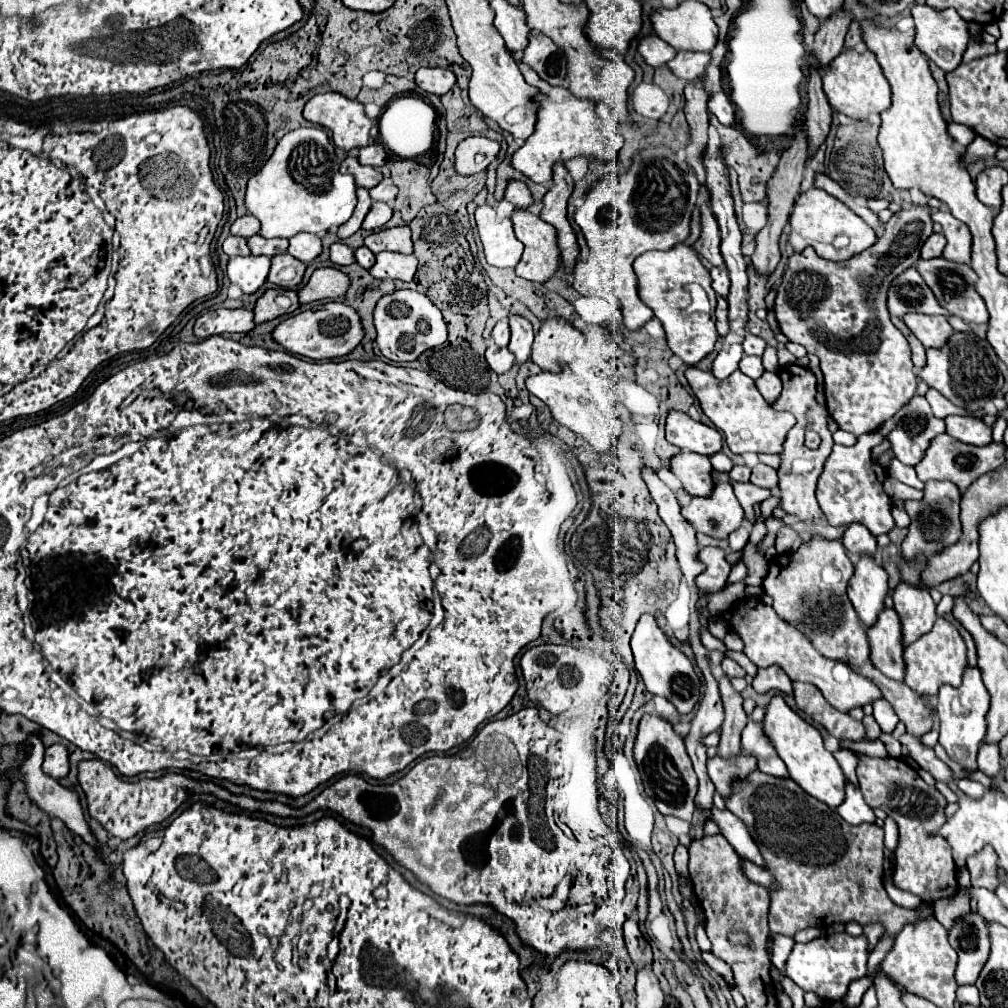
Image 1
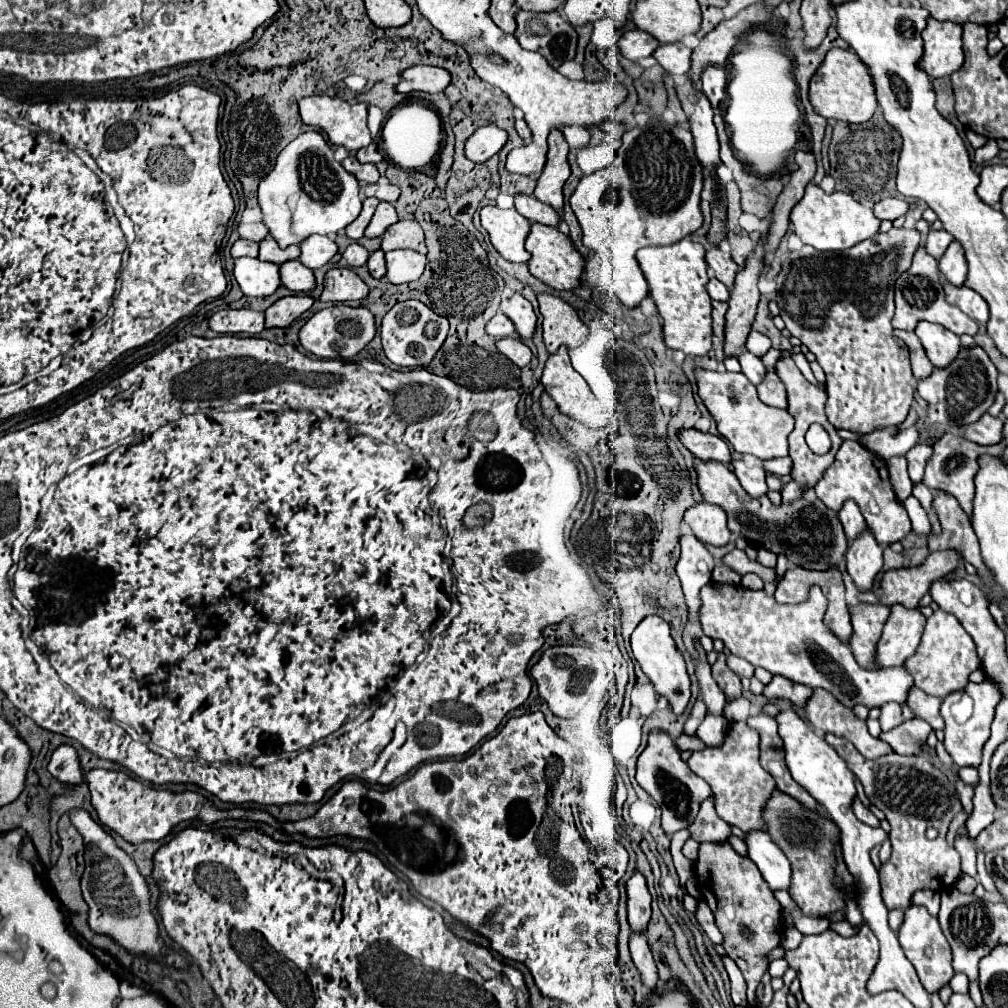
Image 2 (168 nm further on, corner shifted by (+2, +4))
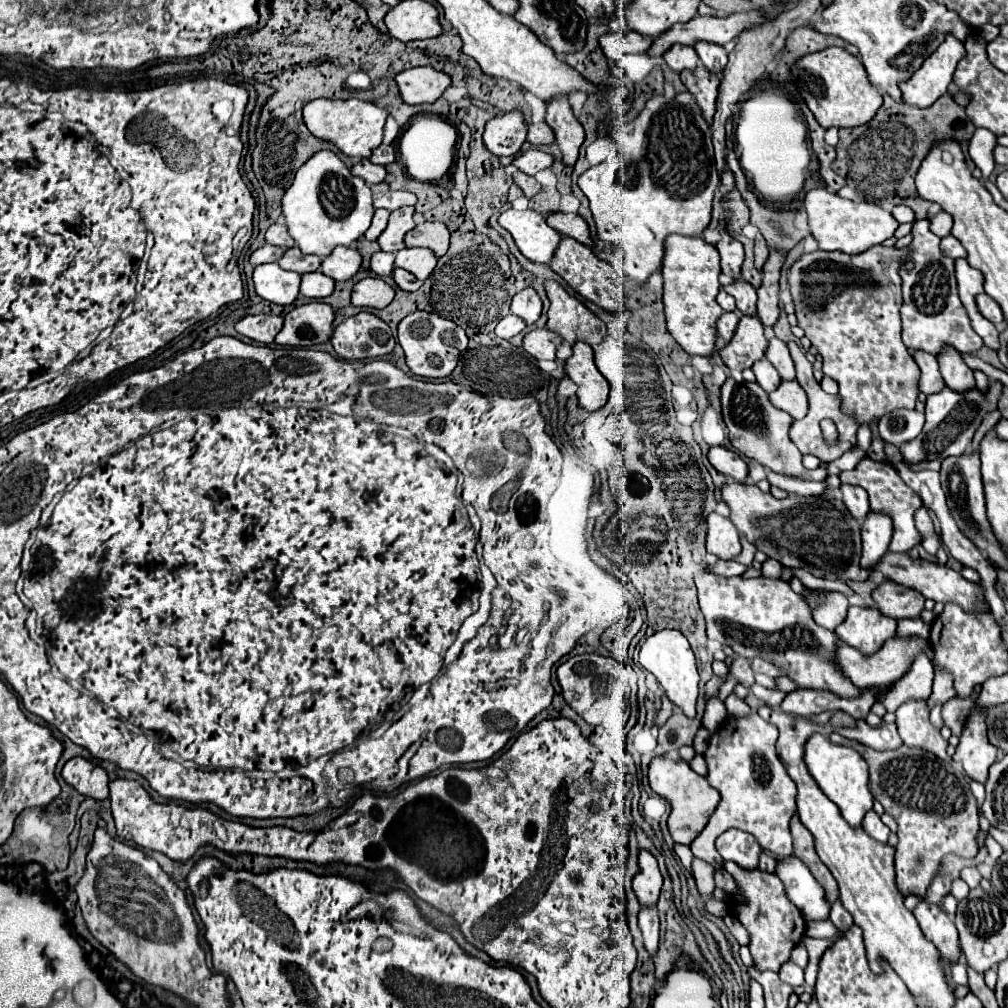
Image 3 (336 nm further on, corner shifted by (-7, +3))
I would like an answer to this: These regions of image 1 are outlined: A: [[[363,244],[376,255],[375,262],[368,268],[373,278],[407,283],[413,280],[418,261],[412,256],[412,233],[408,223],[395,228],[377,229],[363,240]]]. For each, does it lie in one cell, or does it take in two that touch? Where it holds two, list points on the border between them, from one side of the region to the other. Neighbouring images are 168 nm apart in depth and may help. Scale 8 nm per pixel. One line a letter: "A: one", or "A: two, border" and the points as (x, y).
A: two, border (411, 254), (383, 250), (376, 255)

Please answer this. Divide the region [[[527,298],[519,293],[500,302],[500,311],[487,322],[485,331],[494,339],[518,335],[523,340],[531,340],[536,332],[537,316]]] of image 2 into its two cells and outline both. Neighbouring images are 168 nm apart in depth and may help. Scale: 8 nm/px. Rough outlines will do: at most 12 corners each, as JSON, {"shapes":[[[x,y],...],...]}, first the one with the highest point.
{"shapes":[[[519,293],[500,302],[516,335],[531,340],[537,316]],[[501,311],[487,322],[496,340],[516,335],[511,319]]]}

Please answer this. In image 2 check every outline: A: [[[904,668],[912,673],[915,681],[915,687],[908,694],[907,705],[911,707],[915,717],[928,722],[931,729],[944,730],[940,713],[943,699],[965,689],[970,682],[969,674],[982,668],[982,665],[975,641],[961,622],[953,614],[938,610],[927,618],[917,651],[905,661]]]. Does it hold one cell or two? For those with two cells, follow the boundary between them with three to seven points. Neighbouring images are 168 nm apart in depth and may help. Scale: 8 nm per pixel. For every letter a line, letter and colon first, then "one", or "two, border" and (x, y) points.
A: two, border (915, 687), (929, 693), (942, 699)

